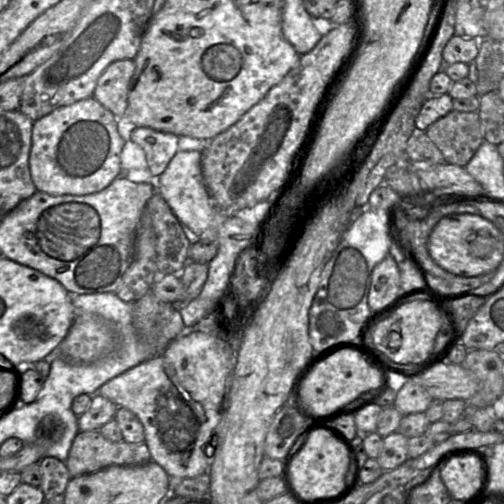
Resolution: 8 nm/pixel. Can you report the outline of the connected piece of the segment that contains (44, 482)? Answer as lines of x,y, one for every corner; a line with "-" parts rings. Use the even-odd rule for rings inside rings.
43,457
39,461
41,471
41,484
45,501
46,500
62,500
63,494
67,487
71,476
65,465
54,457

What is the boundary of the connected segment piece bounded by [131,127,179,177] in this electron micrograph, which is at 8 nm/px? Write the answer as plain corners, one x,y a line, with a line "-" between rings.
135,127
131,140
139,145
146,156
147,165
154,177
159,177
178,151
178,136
146,127

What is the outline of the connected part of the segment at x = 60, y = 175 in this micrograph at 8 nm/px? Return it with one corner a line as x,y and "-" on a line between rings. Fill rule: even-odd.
93,97
60,107
34,121
29,170
37,191
50,195
83,196
108,187
121,171
121,151
125,144
118,132
118,118

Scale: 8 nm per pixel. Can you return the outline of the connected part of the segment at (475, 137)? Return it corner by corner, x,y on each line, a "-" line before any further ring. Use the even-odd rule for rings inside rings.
452,110
426,131
446,163
465,167
484,141
478,112

